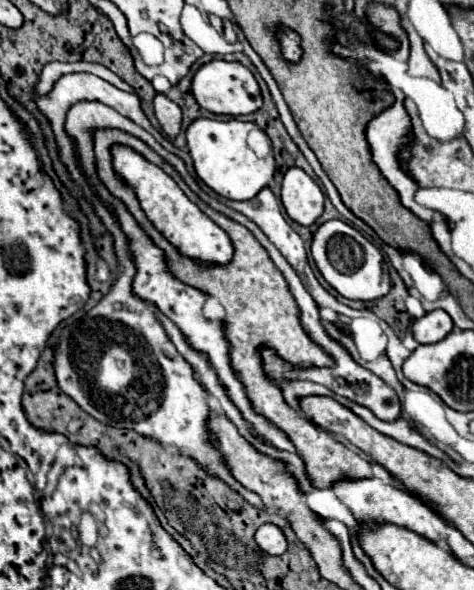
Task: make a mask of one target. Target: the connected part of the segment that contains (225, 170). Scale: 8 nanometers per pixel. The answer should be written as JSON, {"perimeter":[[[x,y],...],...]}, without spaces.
{"perimeter":[[[198,118],[186,130],[188,152],[194,160],[198,178],[208,184],[218,196],[228,200],[250,200],[274,178],[276,162],[274,156],[258,158],[252,148],[246,144],[246,136],[254,130],[256,124],[240,120],[210,120]]]}

